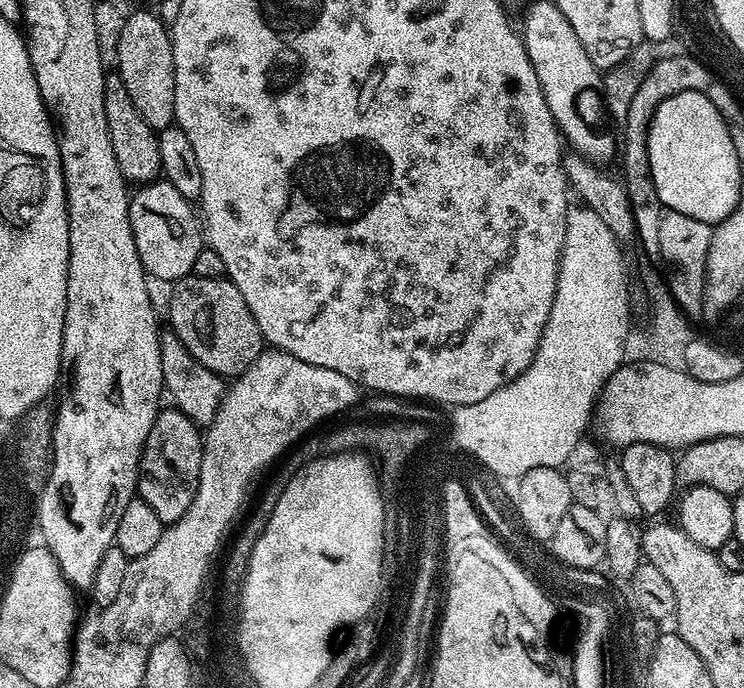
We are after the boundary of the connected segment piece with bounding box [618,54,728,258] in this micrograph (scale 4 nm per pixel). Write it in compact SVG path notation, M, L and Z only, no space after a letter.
M693 55L671 56L670 58L662 58L652 67L650 74L646 74L646 78L642 80L642 86L638 86L638 91L630 102L630 110L626 110L626 118L622 122L624 153L620 152L618 156L620 168L624 171L622 183L628 195L630 210L634 218L635 239L640 240L645 254L652 256L652 258L659 257L660 254L658 250L658 218L662 211L658 190L654 190L654 178L650 174L650 158L648 157L648 127L652 121L652 116L658 110L658 106L674 94L697 92L698 94L706 94L706 98L710 98L710 102L715 102L716 98L726 89L728 89L728 85L710 71L706 65L696 60Z

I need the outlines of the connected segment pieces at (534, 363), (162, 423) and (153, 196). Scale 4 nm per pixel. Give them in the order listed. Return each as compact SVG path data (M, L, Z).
M586 206L579 207L569 207L566 214L566 238L560 255L554 306L550 310L550 318L542 330L542 338L538 342L538 350L534 354L530 366L506 386L494 390L494 394L490 394L490 398L482 398L482 402L461 404L451 409L452 436L456 439L456 444L460 447L461 453L467 454L472 448L538 448L538 460L536 462L546 462L547 468L560 468L567 465L569 463L567 460L571 458L576 443L583 438L584 431L588 428L588 419L591 416L593 419L594 403L597 401L600 389L608 381L610 374L614 374L614 370L618 370L621 364L625 363L624 343L628 341L630 325L628 325L628 276L624 273L624 252L620 249L621 241L612 233L610 226L606 226L606 222L602 222L602 218L598 218L598 214L594 214L594 210L590 210Z
M175 406L157 412L154 426L150 426L146 446L140 455L140 476L136 480L136 491L139 499L144 500L146 506L154 510L154 514L158 514L165 526L178 522L178 518L190 510L196 497L205 445L205 441L200 440L200 432L198 425Z
M163 178L137 187L131 193L128 209L130 230L134 230L134 246L138 246L138 258L145 273L153 281L167 282L175 282L189 275L194 266L194 258L198 258L201 248L206 244L197 209Z

